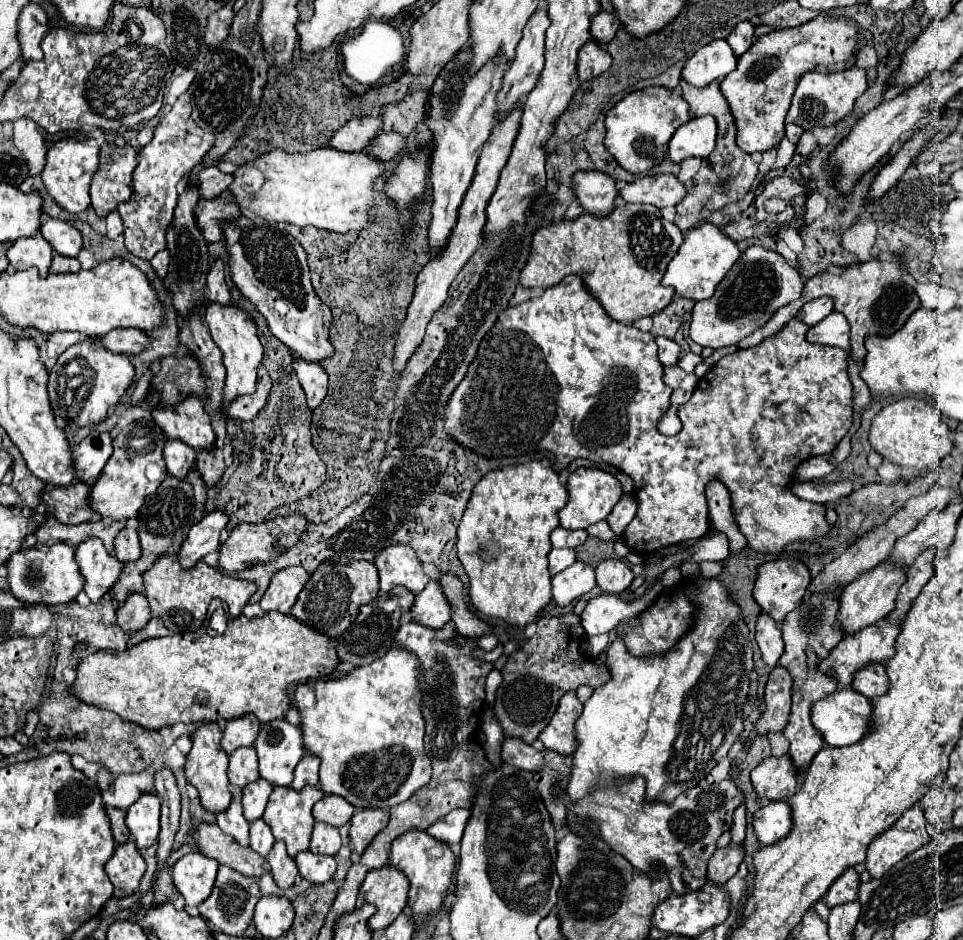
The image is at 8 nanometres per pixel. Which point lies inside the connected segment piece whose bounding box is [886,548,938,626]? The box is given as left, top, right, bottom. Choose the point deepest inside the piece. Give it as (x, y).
(919, 574)

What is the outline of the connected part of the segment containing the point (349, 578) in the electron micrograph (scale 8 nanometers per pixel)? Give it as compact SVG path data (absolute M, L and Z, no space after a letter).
M366 560L354 564L326 564L322 562L318 570L308 578L300 600L294 604L292 616L300 622L336 638L340 636L356 618L362 604L372 602L378 596L378 568Z

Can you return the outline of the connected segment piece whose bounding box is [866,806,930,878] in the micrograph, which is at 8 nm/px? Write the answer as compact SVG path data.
M912 806L894 826L872 840L868 846L866 870L872 874L872 878L882 878L882 874L886 874L896 862L924 846L928 838L924 812L918 806Z

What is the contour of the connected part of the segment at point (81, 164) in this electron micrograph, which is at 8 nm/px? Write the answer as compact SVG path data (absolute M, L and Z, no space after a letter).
M68 136L50 146L48 156L46 156L46 166L42 170L42 180L44 180L44 186L50 192L50 196L64 210L78 214L88 208L88 204L90 204L88 192L90 192L92 174L98 168L98 152L100 152L100 146L92 138Z

